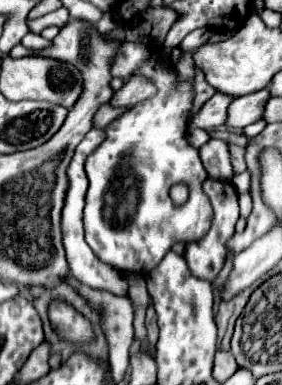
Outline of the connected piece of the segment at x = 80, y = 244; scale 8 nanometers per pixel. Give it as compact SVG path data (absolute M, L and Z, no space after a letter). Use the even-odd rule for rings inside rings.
M92 129L82 141L80 145L76 147L76 153L72 157L72 163L66 171L68 179L70 179L70 187L66 189L66 199L64 199L64 207L62 207L62 219L60 219L60 227L62 227L62 245L64 245L64 251L66 251L66 261L68 261L68 267L70 267L70 273L82 281L84 285L88 287L94 287L94 289L102 289L102 291L110 291L114 295L126 295L128 293L128 283L124 279L124 275L120 271L114 271L114 267L102 263L92 251L90 247L86 245L84 241L84 229L82 229L82 209L84 209L84 195L86 195L86 189L88 189L88 179L86 179L86 173L84 173L84 161L86 161L86 155L90 155L92 151L96 151L96 147L102 143L102 139L106 139L106 133L104 129Z

